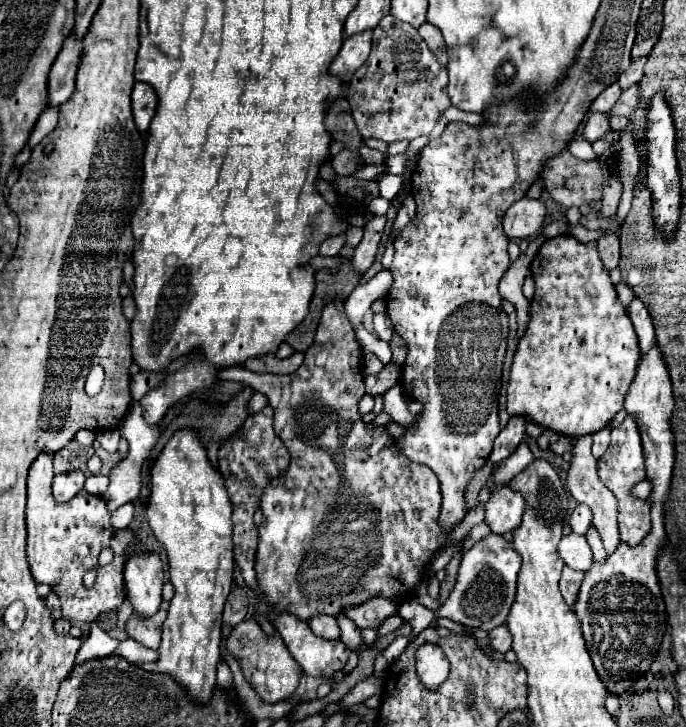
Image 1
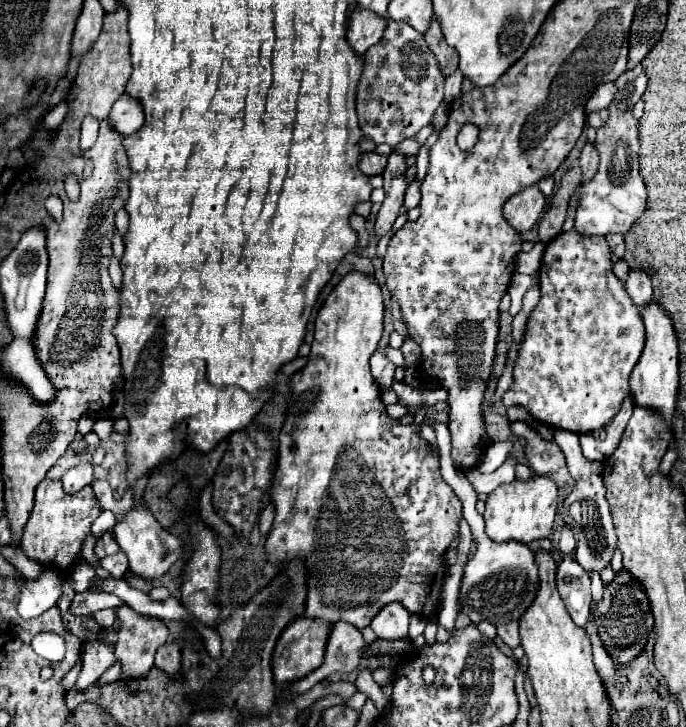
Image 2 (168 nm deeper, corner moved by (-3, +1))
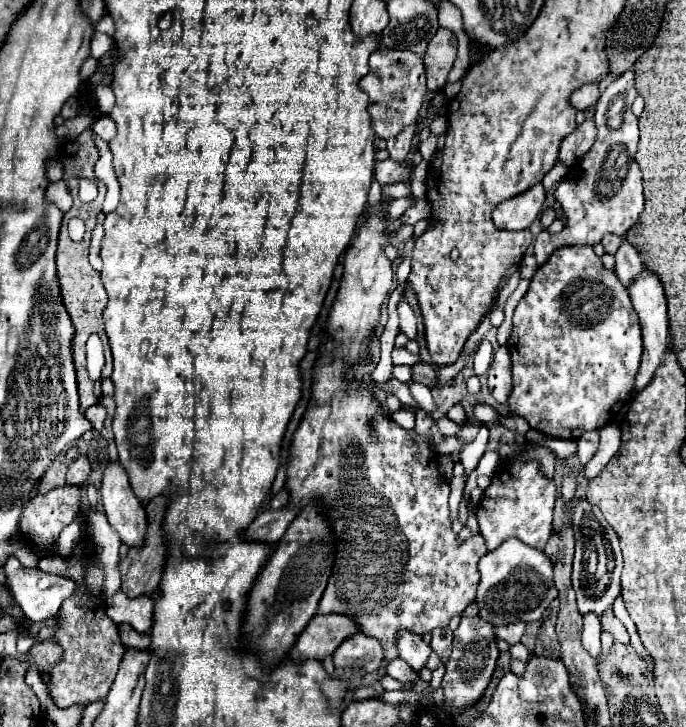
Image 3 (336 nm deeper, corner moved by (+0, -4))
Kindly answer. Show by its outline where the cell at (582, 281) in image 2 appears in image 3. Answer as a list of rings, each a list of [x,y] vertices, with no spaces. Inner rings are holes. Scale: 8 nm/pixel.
[[[568,245],[556,249],[534,273],[528,293],[514,311],[514,329],[508,351],[512,355],[514,377],[508,401],[510,411],[524,417],[532,429],[550,437],[576,441],[584,431],[600,429],[614,421],[634,395],[634,379],[642,355],[642,331],[628,291],[616,279],[616,273],[602,265],[590,245]]]

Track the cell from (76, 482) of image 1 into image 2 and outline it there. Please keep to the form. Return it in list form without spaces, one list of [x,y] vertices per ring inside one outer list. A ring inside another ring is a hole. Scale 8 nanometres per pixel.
[[[79,464],[67,470],[67,474],[61,478],[63,490],[67,494],[79,492],[83,486],[89,486],[93,482],[93,466],[91,464]]]

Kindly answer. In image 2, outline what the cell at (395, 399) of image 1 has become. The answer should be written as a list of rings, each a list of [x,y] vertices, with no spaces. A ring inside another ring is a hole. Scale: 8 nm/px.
[[[427,420],[427,424],[435,430],[437,444],[441,450],[441,476],[453,488],[457,498],[463,502],[463,518],[469,522],[475,538],[475,554],[467,562],[465,574],[461,580],[461,592],[459,592],[461,612],[465,612],[473,624],[489,622],[493,626],[499,626],[511,620],[519,620],[521,614],[531,606],[537,592],[537,582],[539,582],[531,548],[515,540],[497,544],[485,534],[485,520],[481,514],[477,514],[477,508],[475,508],[479,500],[477,492],[471,482],[465,476],[461,476],[459,470],[455,470],[451,462],[451,434],[447,424],[439,420]]]

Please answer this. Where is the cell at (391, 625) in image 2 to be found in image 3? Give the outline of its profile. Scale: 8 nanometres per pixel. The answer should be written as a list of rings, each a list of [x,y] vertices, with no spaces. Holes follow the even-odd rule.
[[[410,631],[400,633],[400,637],[398,637],[398,651],[400,651],[400,657],[406,663],[410,663],[410,667],[416,669],[416,671],[426,667],[428,657],[432,653],[430,645],[424,643],[424,639],[420,635],[412,635]]]

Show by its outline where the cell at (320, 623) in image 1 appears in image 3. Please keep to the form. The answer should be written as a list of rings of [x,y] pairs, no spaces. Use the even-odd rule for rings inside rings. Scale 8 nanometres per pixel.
[[[364,633],[346,639],[334,651],[334,665],[344,669],[362,669],[364,673],[374,673],[384,663],[384,651],[380,643]]]

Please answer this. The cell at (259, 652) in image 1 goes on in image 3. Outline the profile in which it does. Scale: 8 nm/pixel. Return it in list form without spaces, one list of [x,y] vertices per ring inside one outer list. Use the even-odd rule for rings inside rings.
[[[318,613],[312,617],[312,621],[292,647],[292,661],[304,661],[308,657],[322,661],[326,655],[332,655],[344,639],[350,639],[356,633],[360,633],[360,629],[346,615]]]

